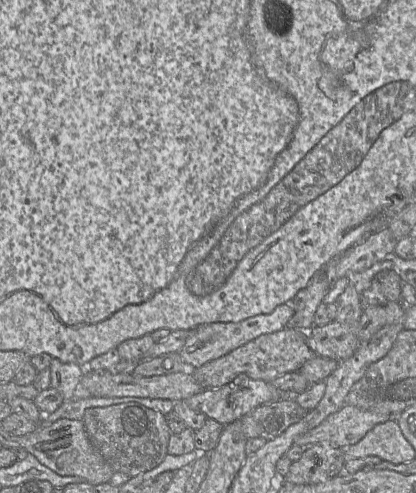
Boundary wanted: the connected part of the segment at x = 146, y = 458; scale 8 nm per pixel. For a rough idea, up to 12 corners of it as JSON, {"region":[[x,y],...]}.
{"region":[[137,402],[88,408],[87,436],[115,472],[168,455],[165,415]]}

